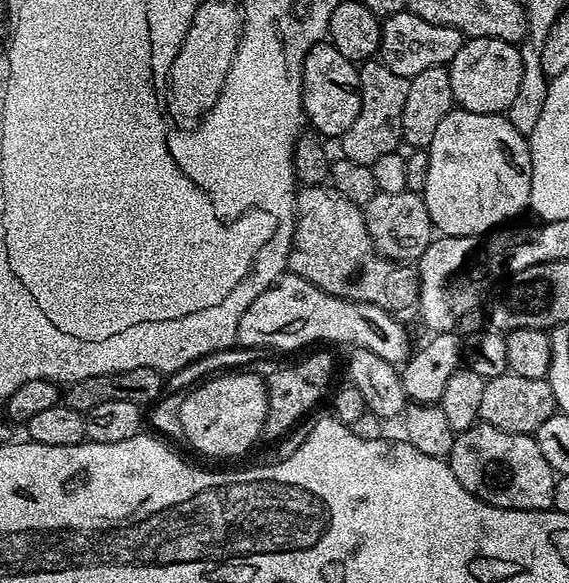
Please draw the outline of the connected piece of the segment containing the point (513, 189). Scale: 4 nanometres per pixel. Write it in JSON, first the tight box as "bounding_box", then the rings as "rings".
{"bounding_box":[421,108,531,237],"rings":[[[455,108],[440,120],[428,147],[428,180],[421,192],[439,235],[476,237],[497,231],[529,207],[531,192],[530,144],[509,117]]]}

